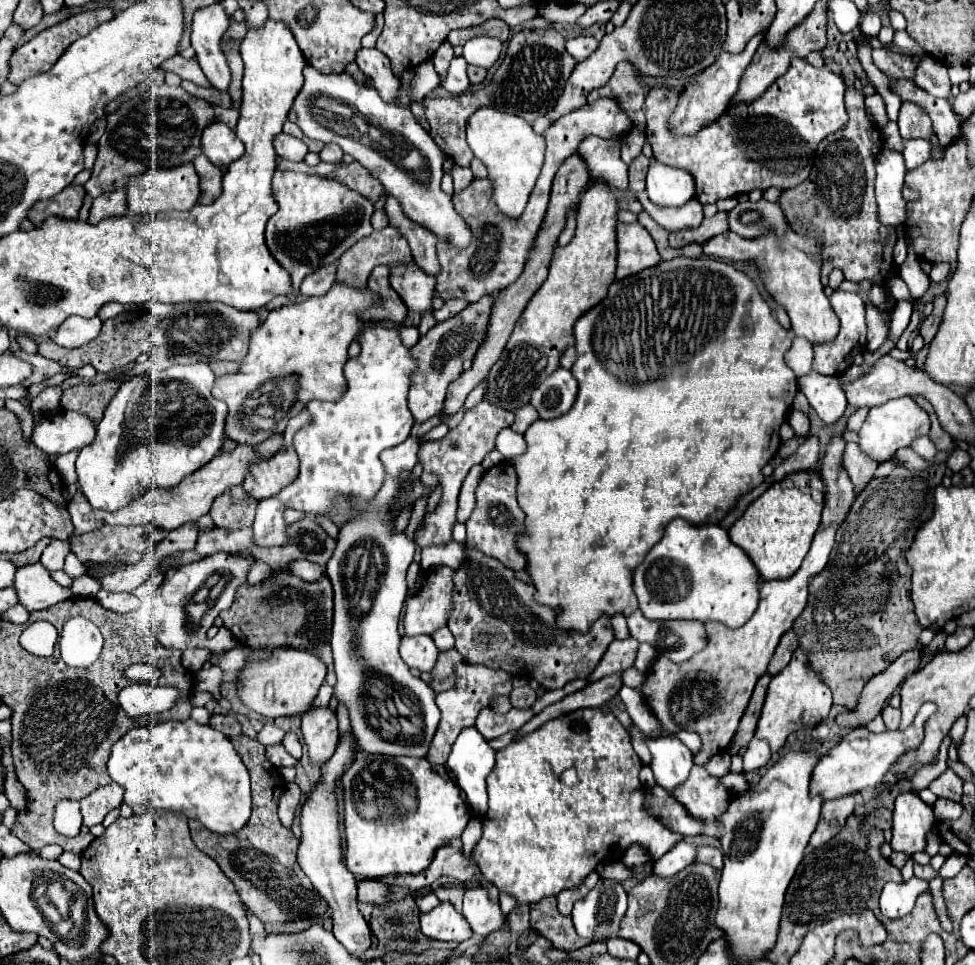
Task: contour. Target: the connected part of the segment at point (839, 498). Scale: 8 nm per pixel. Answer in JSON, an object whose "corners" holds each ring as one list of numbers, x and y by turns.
{"corners":[[836,434,826,446,822,458,822,480,828,488,826,506,822,512,822,526,840,524,854,502,854,484,850,484,850,476,846,476,846,468,842,468,842,448,846,448,846,440,842,434]]}

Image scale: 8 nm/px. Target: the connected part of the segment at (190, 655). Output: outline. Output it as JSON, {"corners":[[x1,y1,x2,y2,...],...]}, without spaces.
{"corners":[[195,648,185,650,182,653,181,664,190,672,199,671,208,660,211,652,206,648]]}

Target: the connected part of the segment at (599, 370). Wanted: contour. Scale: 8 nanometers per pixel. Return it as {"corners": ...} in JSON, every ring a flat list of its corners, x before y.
{"corners":[[672,258,670,262,660,262,654,268,612,282,608,296,576,322,574,336,578,350,578,360,572,366,572,374,578,380,578,398,574,406,554,420,536,420,524,434,528,442,526,454,516,456,510,462,518,474,518,504,526,514,526,536,518,536,518,550,522,550,528,560,526,572,536,588,534,600,558,612,558,628,588,632,600,616,628,616,638,608,632,588,634,568,638,568,650,548,660,542,670,520,684,518,694,524,718,524,744,494,764,482,762,468,778,452,778,428,790,412,798,386,794,372,784,362,784,354,792,346,788,330,778,324,770,306,746,274,732,264,712,258]]}

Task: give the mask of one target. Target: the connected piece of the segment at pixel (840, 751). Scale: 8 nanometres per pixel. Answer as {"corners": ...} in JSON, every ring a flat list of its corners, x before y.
{"corners":[[926,702,916,720,912,722,910,728,906,730,888,730,884,734,872,734,866,728,856,728,850,730,834,748,824,754,818,764,814,766,814,772,810,776,810,796,822,796,824,800,834,800,838,796,848,796,856,794,864,788,874,788,880,782,886,780,890,766,908,750,914,748,922,742,924,736,924,722,928,716,932,716,936,706,932,702]]}

